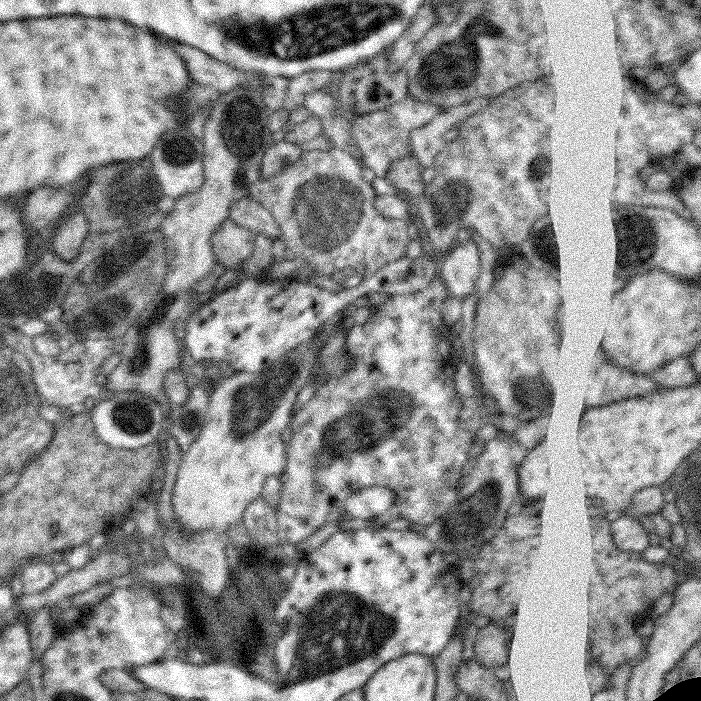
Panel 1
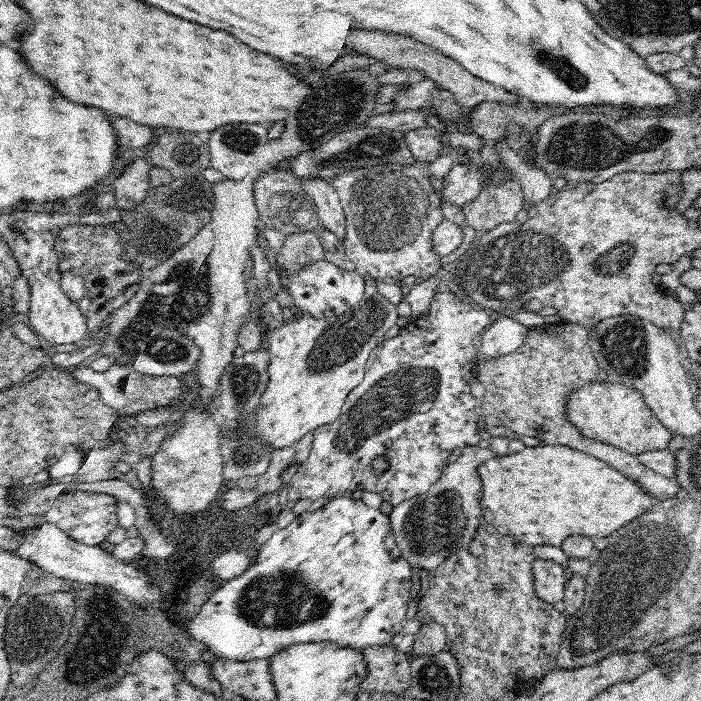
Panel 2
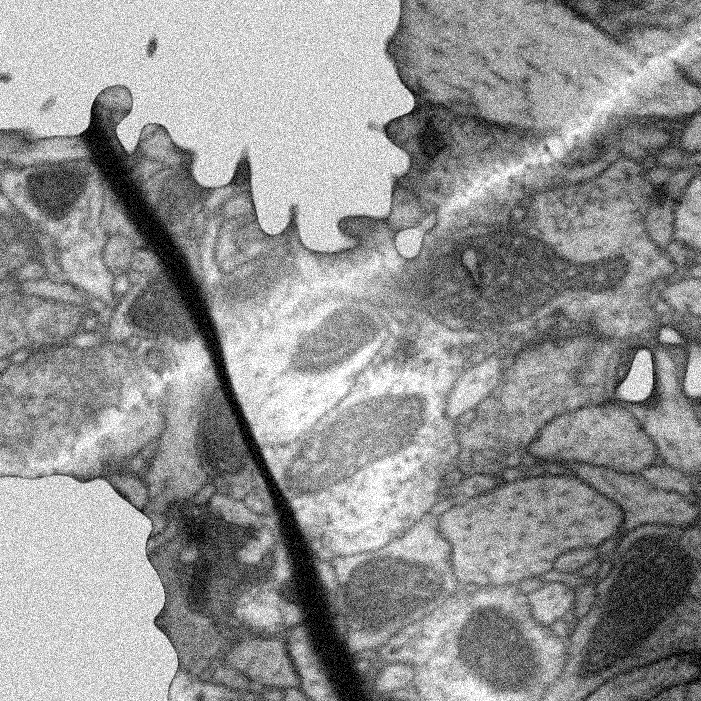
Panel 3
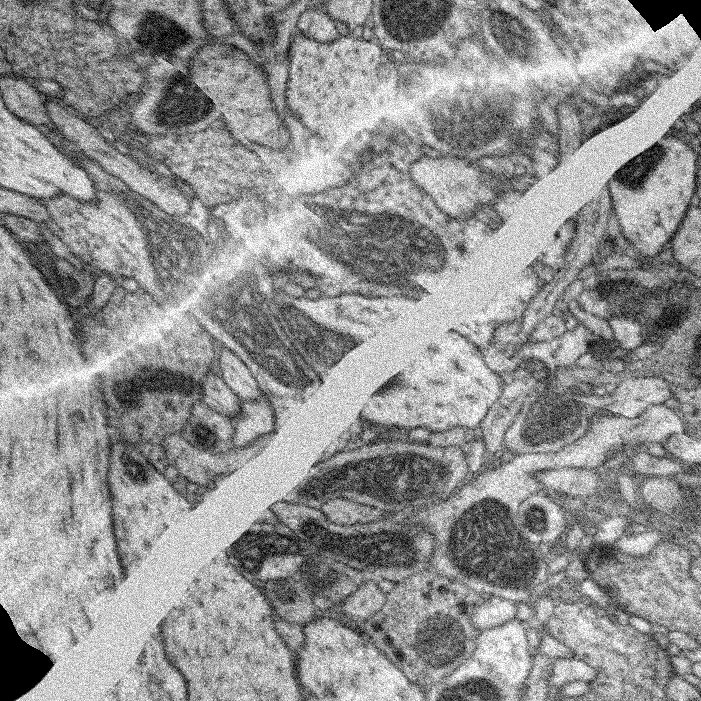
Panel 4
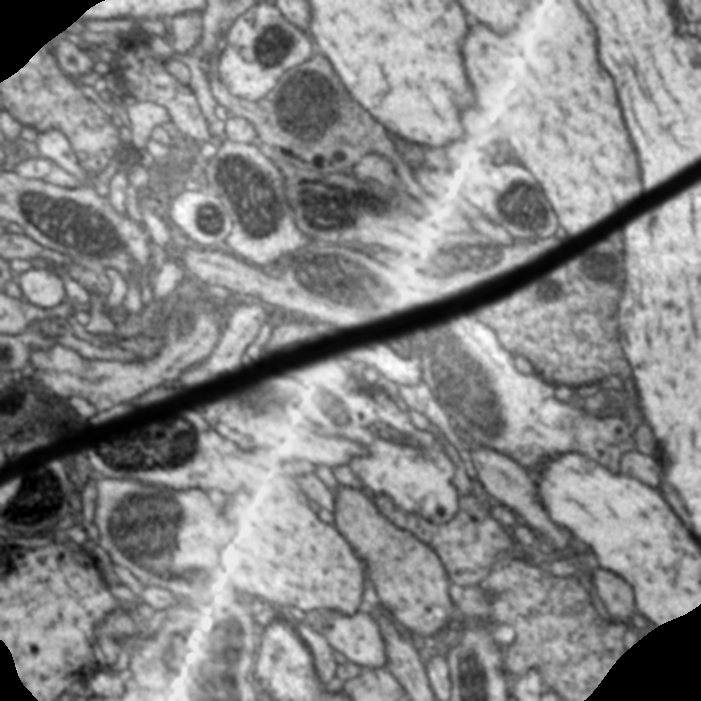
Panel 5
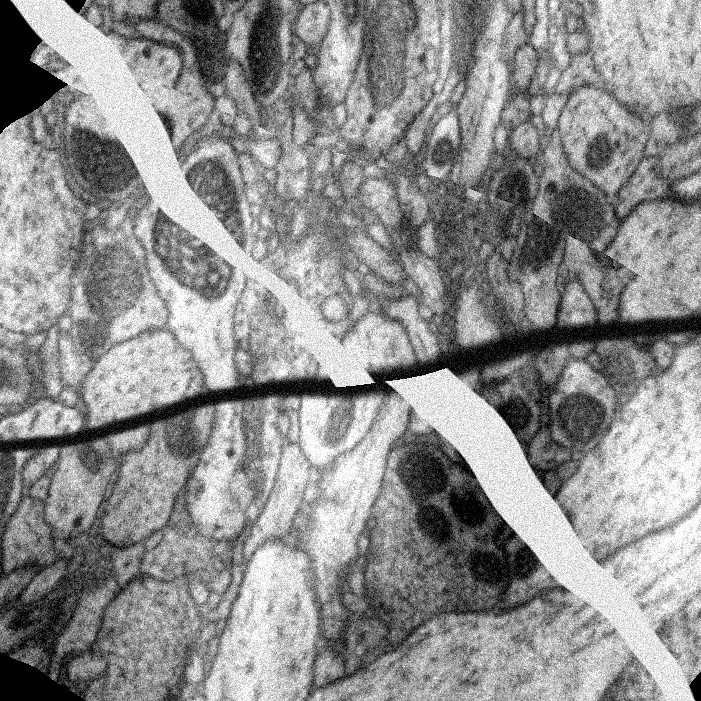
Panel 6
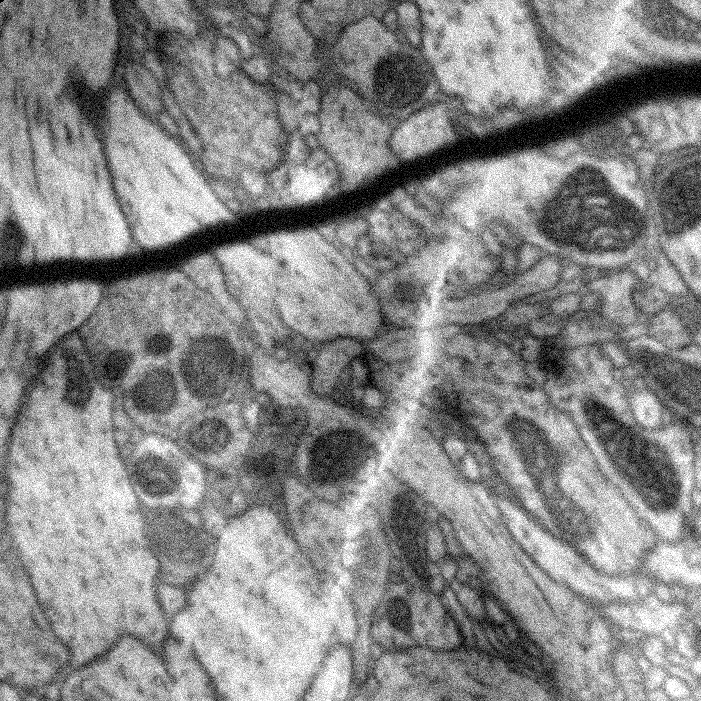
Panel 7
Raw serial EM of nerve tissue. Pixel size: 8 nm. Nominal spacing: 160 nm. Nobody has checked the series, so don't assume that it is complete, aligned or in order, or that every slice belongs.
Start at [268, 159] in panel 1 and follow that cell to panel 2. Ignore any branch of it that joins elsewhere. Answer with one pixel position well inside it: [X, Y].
[365, 147]

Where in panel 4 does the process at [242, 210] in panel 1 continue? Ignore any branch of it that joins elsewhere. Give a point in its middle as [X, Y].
[177, 262]

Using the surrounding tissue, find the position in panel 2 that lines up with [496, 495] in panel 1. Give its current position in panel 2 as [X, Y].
[466, 489]

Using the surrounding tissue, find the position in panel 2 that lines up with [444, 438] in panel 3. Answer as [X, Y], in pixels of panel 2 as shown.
[468, 398]

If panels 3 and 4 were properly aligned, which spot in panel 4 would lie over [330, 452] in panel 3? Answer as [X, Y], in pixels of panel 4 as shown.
[396, 255]

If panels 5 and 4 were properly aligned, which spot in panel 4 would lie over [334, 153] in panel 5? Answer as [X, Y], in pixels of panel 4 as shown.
[410, 592]

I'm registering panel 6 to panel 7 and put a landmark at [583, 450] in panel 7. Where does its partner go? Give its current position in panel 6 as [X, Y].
[367, 56]

